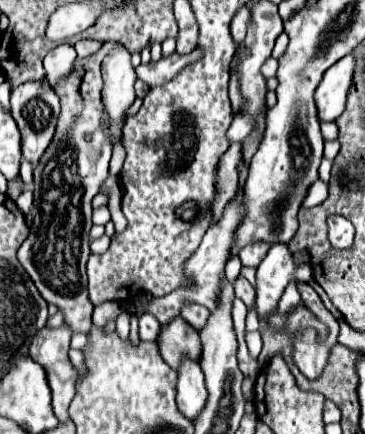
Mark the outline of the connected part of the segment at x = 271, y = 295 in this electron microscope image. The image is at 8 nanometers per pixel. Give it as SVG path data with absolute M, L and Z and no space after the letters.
M272 244L266 258L260 262L256 272L256 310L262 318L264 314L272 312L288 286L290 280L310 280L310 284L316 288L324 306L330 312L338 312L327 296L324 289L312 280L312 268L310 266L296 266L292 252L286 244Z

